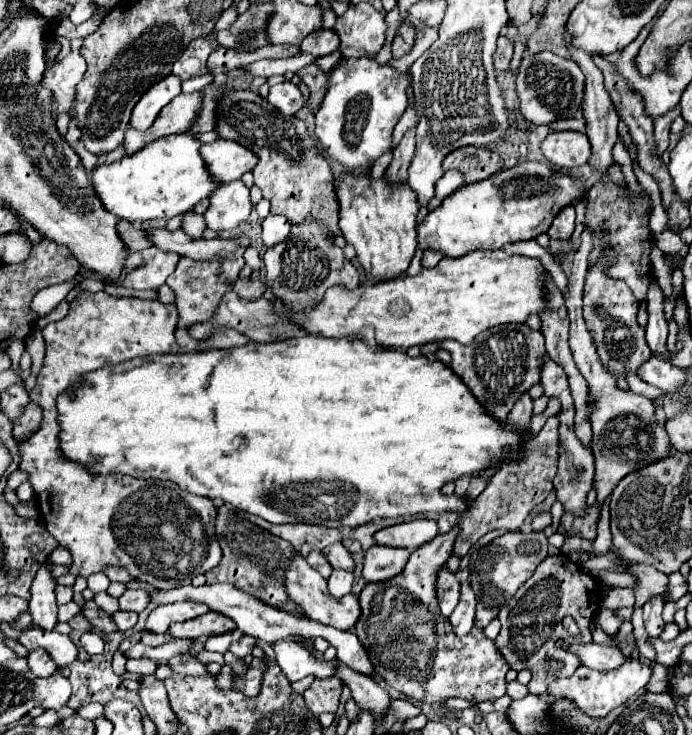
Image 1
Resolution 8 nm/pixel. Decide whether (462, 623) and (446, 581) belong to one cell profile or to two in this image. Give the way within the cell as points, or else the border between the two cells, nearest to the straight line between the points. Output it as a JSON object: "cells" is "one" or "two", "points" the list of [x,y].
{"cells":"two","points":[[449,618],[451,616],[451,613],[453,613],[453,611],[455,610],[455,607],[458,605],[460,599],[460,582]]}

